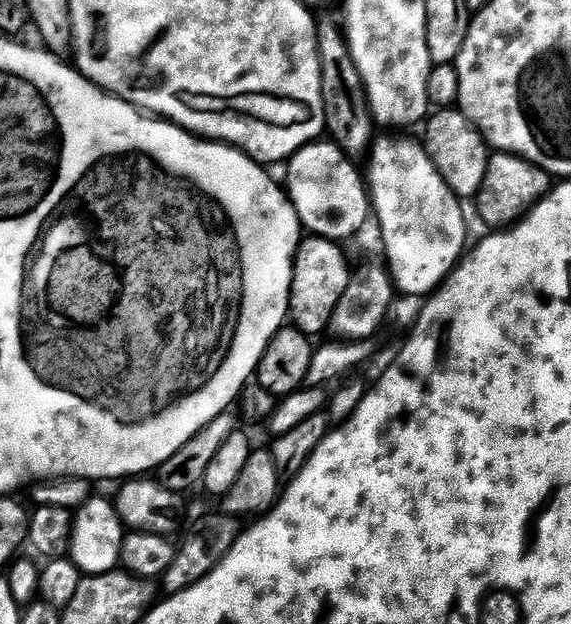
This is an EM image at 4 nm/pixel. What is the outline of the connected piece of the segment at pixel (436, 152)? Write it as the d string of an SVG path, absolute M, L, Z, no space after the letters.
M443 107L432 112L426 125L425 148L432 163L437 167L441 179L445 179L445 183L454 191L456 197L474 199L485 179L489 156L487 142L483 140L483 136L479 134L474 123L455 107Z

